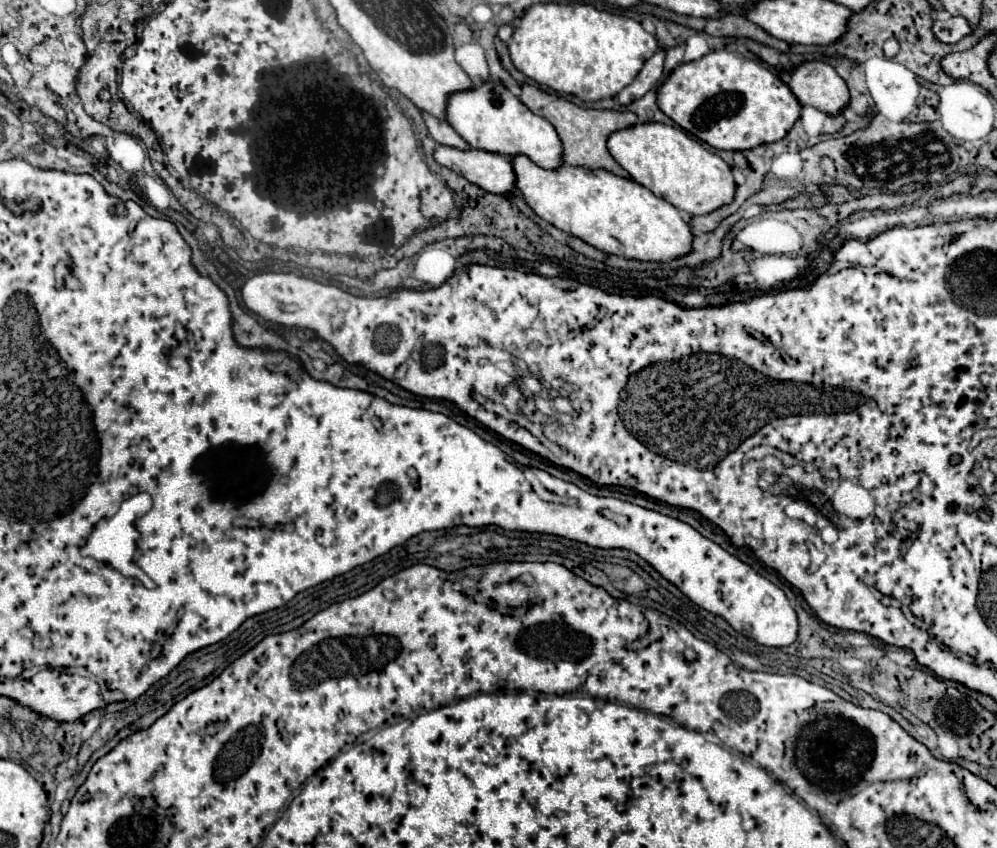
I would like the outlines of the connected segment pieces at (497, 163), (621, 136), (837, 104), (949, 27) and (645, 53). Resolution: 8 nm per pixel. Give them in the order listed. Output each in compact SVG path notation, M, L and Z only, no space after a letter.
M436 147L436 161L454 173L462 175L470 183L494 195L510 195L516 187L516 173L512 161L478 149L456 151L452 147Z
M642 123L616 131L608 139L610 155L630 173L630 177L660 195L686 215L706 215L718 207L730 205L736 193L736 181L728 163L706 151L700 141L678 127L664 123Z
M808 61L808 63L802 63L800 67L796 67L792 73L792 79L790 79L790 89L802 105L810 105L828 115L838 115L850 103L848 85L834 71L834 67L830 67L828 63L822 63L822 61Z
M950 17L948 21L936 21L932 29L942 43L958 43L960 39L968 37L974 31L970 23L960 17Z
M538 3L532 5L516 23L510 41L510 59L514 67L530 77L532 81L546 85L548 89L574 95L580 101L600 101L614 97L626 85L634 81L646 59L658 51L658 41L654 35L646 33L644 27L628 17L598 11L592 5L558 5L558 3Z

